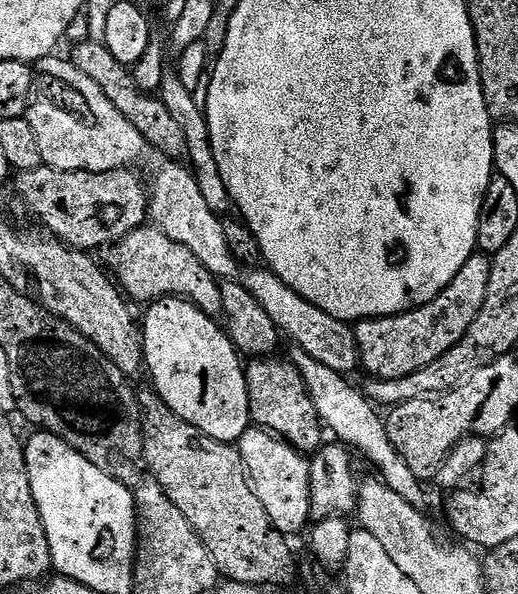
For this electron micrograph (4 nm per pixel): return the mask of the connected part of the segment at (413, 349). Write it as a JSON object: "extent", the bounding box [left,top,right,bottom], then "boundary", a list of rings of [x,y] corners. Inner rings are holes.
{"extent":[356,253,490,379],"boundary":[[[474,253],[459,269],[459,273],[427,305],[415,307],[404,315],[386,315],[383,319],[370,319],[356,324],[357,348],[361,354],[360,366],[366,367],[375,379],[407,377],[430,365],[447,349],[454,347],[471,329],[471,321],[483,309],[483,297],[487,297],[490,260],[484,254]]]}

